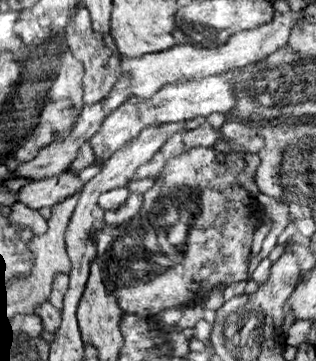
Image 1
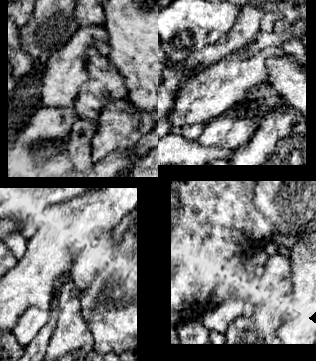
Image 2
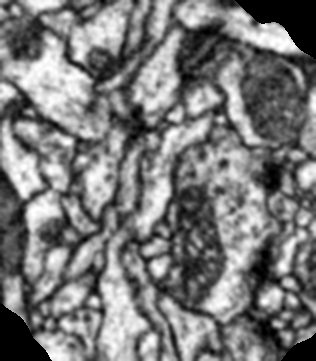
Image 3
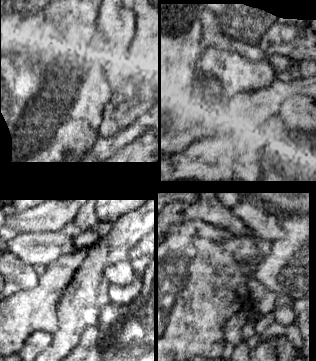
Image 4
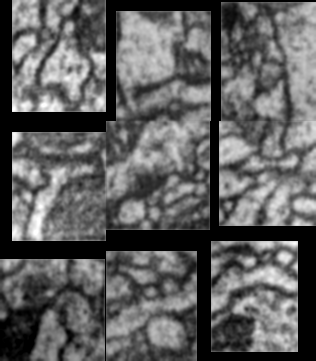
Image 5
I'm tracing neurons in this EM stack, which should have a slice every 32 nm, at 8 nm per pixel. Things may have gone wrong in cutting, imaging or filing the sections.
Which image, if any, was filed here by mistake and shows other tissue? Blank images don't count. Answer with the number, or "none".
none

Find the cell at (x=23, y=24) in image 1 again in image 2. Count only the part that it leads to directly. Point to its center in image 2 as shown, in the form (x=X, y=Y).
(x=55, y=19)

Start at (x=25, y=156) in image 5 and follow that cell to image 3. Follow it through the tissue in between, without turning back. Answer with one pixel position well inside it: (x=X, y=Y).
(x=198, y=99)

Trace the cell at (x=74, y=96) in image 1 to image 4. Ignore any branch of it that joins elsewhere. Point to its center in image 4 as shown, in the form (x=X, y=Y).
(x=93, y=94)

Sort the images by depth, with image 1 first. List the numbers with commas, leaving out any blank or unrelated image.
1, 4, 5, 3, 2

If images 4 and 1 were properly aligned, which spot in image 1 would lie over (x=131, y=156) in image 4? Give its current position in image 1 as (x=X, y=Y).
(x=120, y=123)

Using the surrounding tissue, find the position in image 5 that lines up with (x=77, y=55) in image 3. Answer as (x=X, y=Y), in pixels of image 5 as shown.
(x=182, y=44)

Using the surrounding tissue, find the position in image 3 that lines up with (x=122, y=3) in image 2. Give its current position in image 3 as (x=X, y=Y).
(x=14, y=63)

